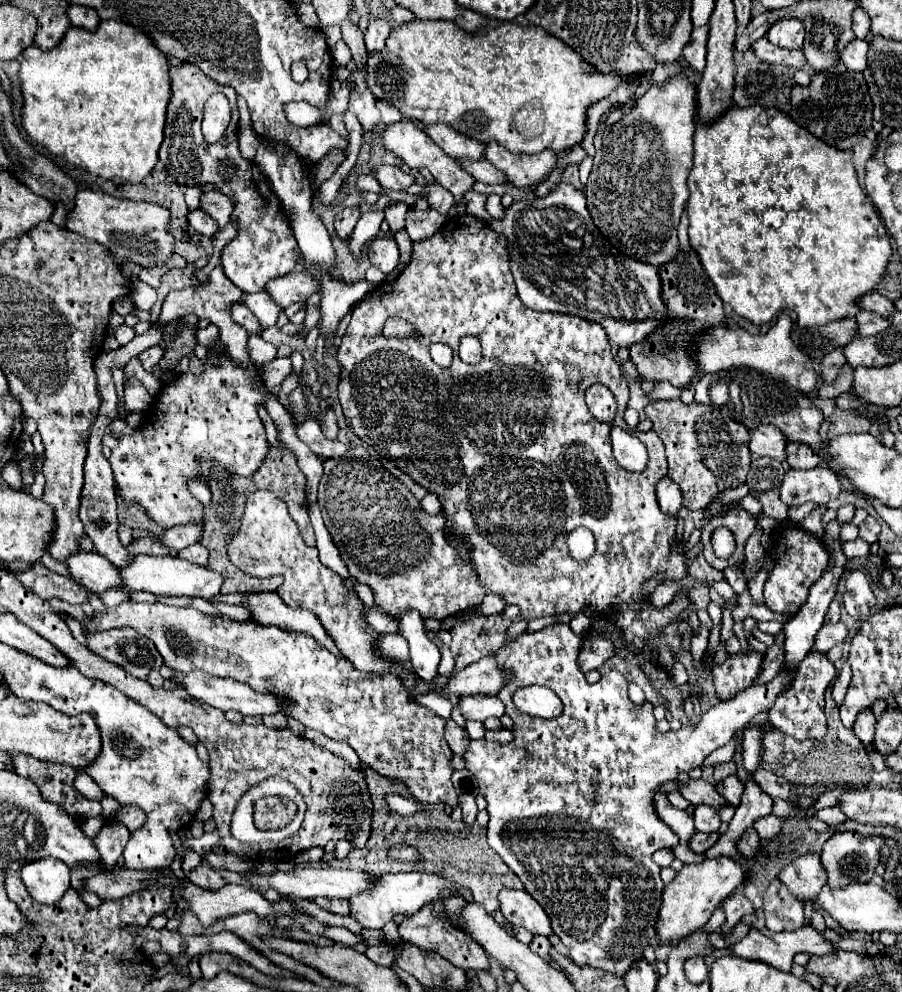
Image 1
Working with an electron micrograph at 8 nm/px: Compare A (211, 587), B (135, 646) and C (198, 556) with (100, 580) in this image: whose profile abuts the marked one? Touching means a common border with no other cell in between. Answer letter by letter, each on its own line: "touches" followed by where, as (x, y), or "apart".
A: touches (121, 578)
B: apart
C: apart

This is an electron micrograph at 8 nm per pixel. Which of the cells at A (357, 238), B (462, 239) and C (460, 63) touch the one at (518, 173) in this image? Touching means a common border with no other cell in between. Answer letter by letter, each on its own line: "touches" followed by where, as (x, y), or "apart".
A: apart
B: apart
C: touches (520, 152)

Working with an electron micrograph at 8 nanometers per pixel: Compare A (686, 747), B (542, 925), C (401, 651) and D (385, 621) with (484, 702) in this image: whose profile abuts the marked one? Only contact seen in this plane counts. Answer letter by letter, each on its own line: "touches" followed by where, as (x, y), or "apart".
A: touches (503, 703)
B: apart
C: apart
D: apart

